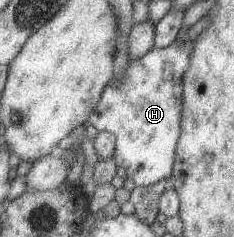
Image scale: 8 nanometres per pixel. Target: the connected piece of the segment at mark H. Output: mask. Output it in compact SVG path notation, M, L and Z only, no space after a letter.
M179 30L177 37L166 48L154 48L152 47L149 52L145 52L141 58L131 60L127 70L123 72L123 76L115 82L115 84L109 84L105 86L103 93L100 95L99 102L94 107L94 110L89 114L87 123L91 124L96 131L109 132L115 140L115 148L113 150L112 158L116 167L121 167L125 170L126 179L131 180L135 187L150 186L156 184L161 180L165 180L172 175L172 165L175 158L176 143L179 137L179 120L181 115L181 74L187 70L187 62L189 62L189 50L191 50L191 40L185 40L187 36L186 30Z

